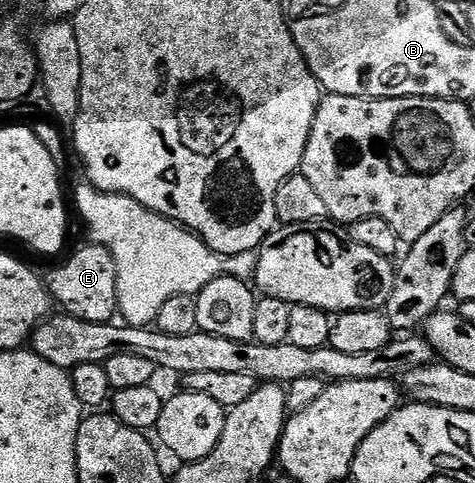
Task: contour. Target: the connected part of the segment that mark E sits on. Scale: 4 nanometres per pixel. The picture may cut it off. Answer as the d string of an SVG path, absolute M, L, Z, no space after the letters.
M85 244L62 266L57 266L47 274L47 285L52 297L63 305L75 318L88 322L113 322L118 317L117 309L117 264L115 256L106 246Z

